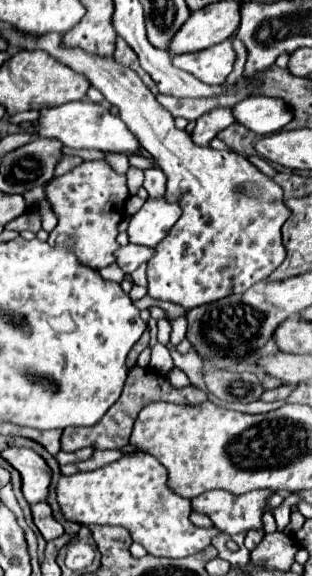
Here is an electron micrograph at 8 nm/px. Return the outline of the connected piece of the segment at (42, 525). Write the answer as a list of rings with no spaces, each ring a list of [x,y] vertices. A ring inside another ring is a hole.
[[[45,502],[33,504],[31,512],[33,512],[33,522],[45,540],[53,540],[65,532],[63,526],[59,522],[55,522],[55,518],[51,516],[51,508]]]

